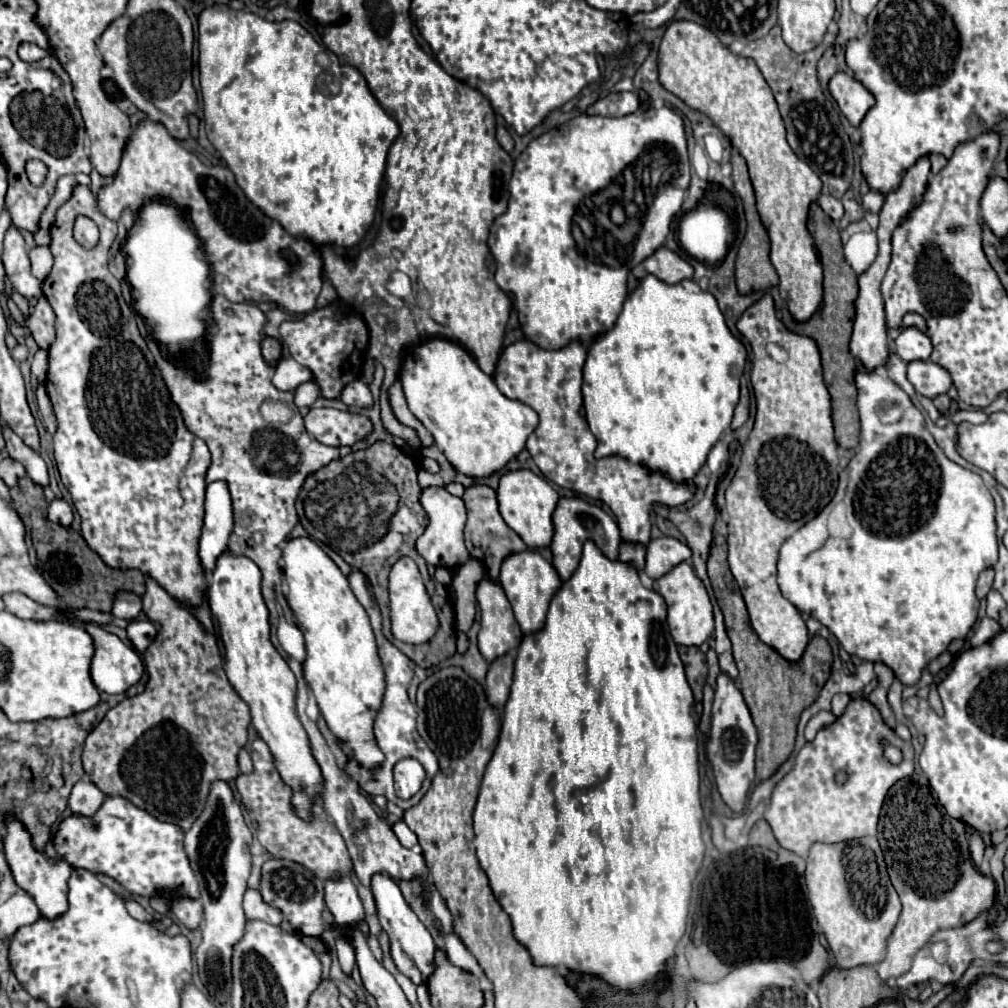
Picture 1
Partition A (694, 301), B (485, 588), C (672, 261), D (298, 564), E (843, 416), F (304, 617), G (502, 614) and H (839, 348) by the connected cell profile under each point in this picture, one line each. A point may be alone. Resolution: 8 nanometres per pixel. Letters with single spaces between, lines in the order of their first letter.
A
B G
C
D F
E H

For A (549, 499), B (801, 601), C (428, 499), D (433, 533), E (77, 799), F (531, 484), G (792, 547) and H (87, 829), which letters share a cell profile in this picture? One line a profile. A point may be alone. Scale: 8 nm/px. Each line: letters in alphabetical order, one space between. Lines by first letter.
A F
B G
C D
E
H

